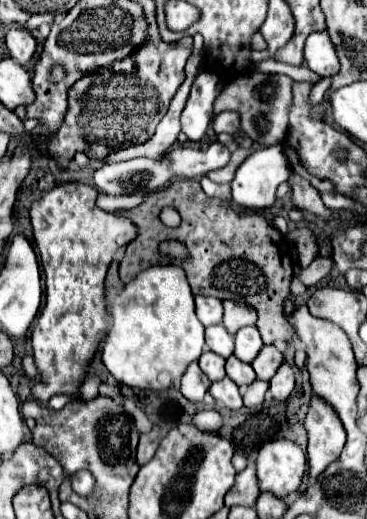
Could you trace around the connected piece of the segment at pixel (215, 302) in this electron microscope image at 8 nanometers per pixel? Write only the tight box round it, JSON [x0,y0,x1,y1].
[195,295,223,327]

